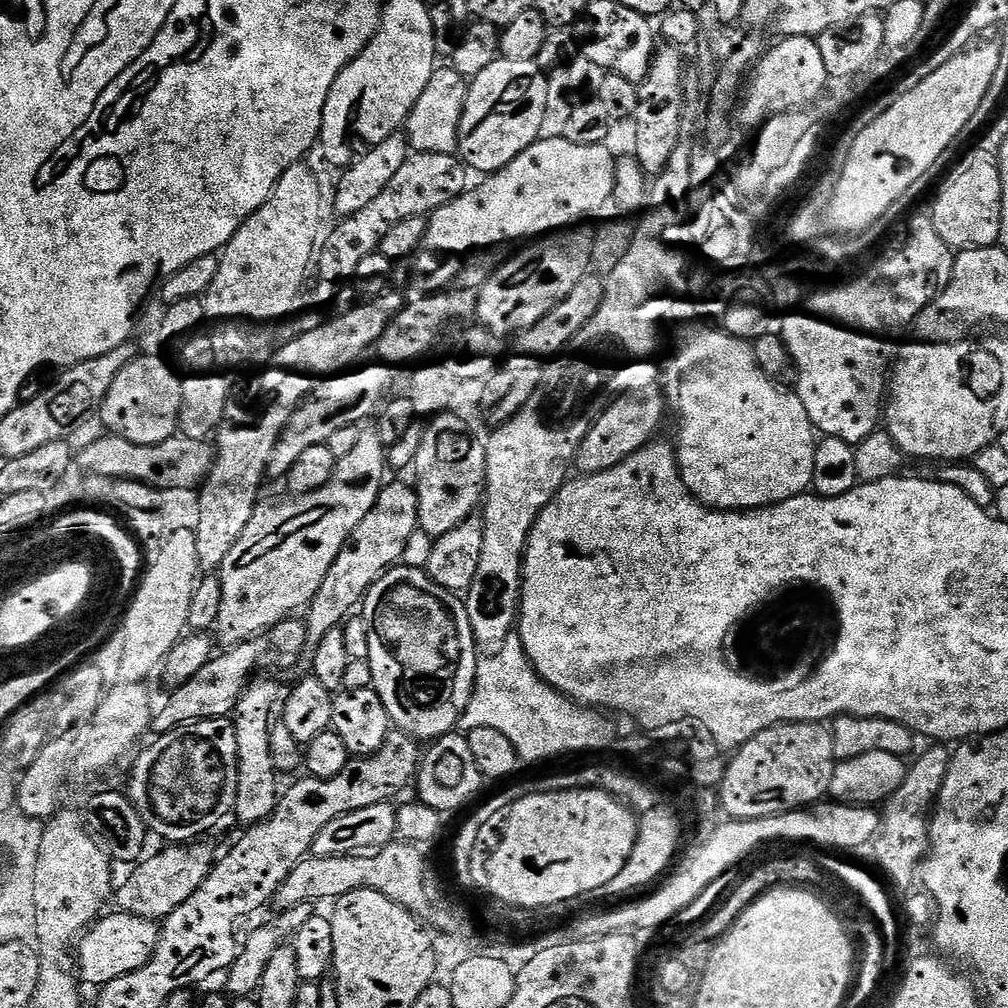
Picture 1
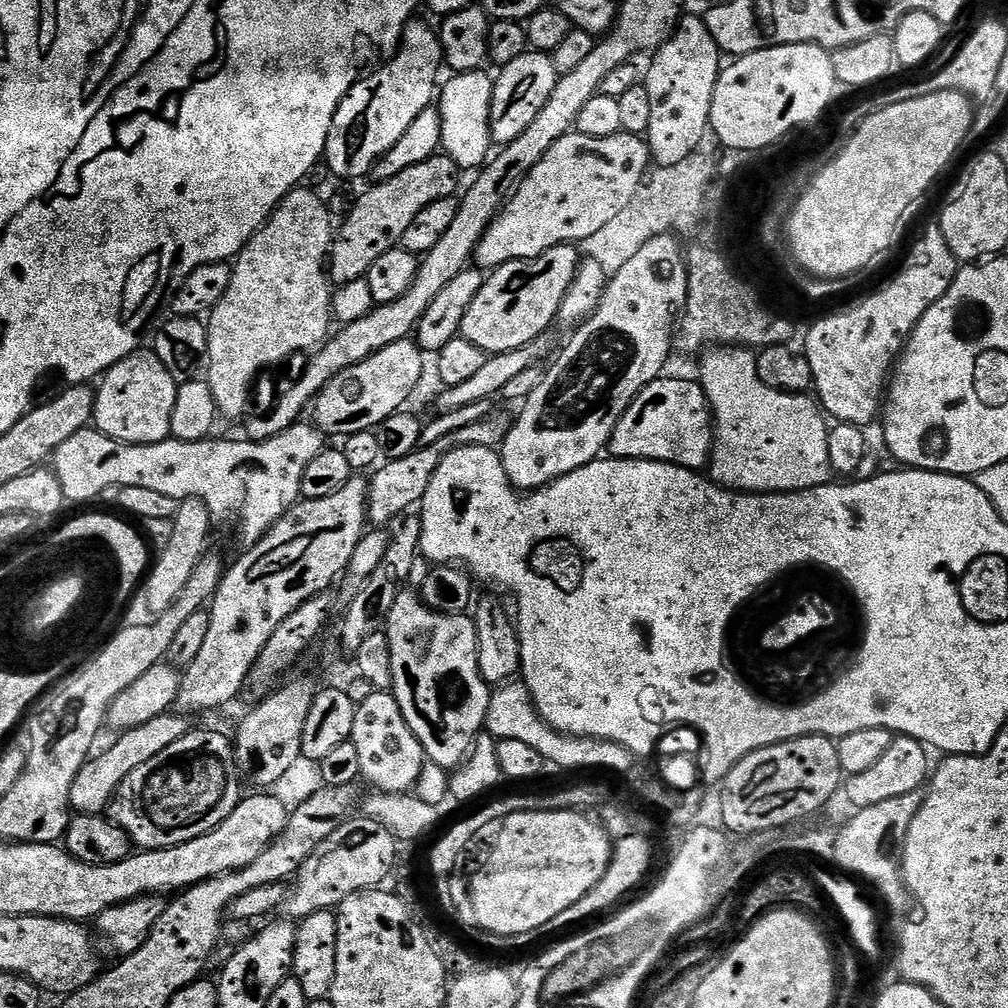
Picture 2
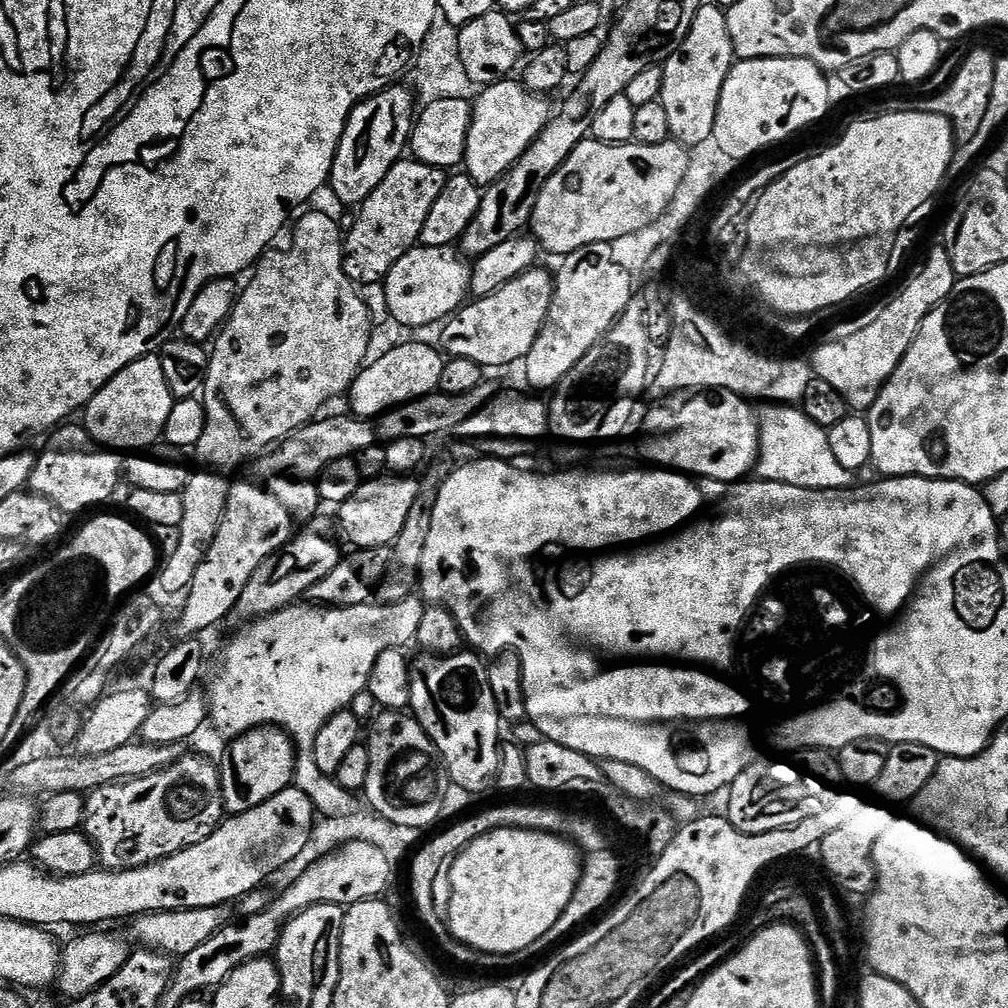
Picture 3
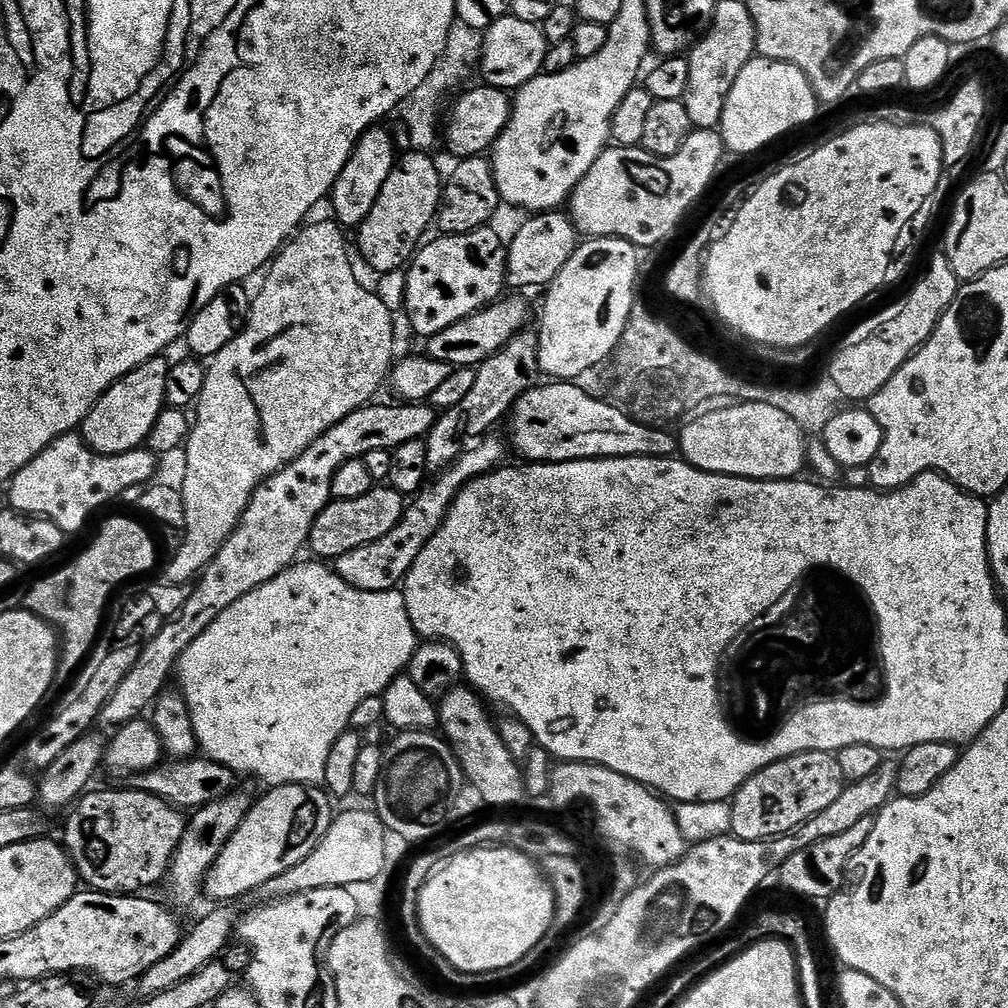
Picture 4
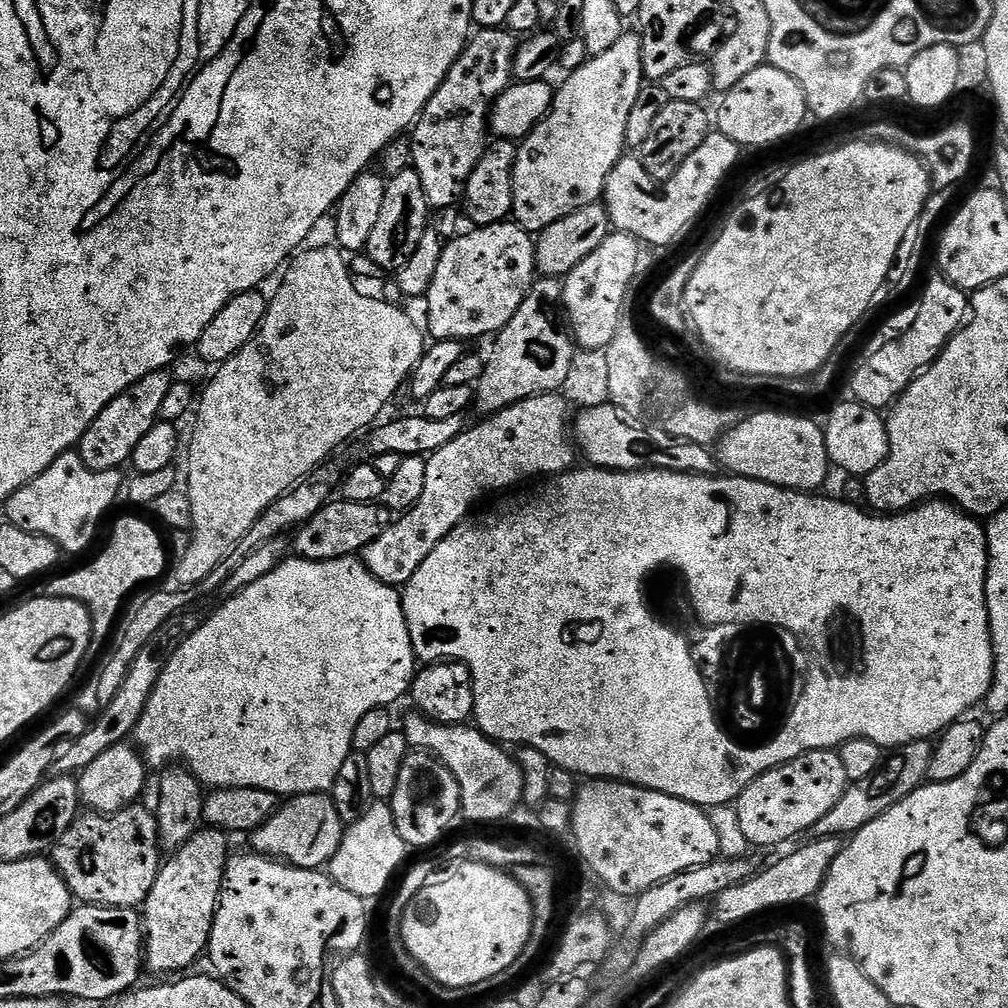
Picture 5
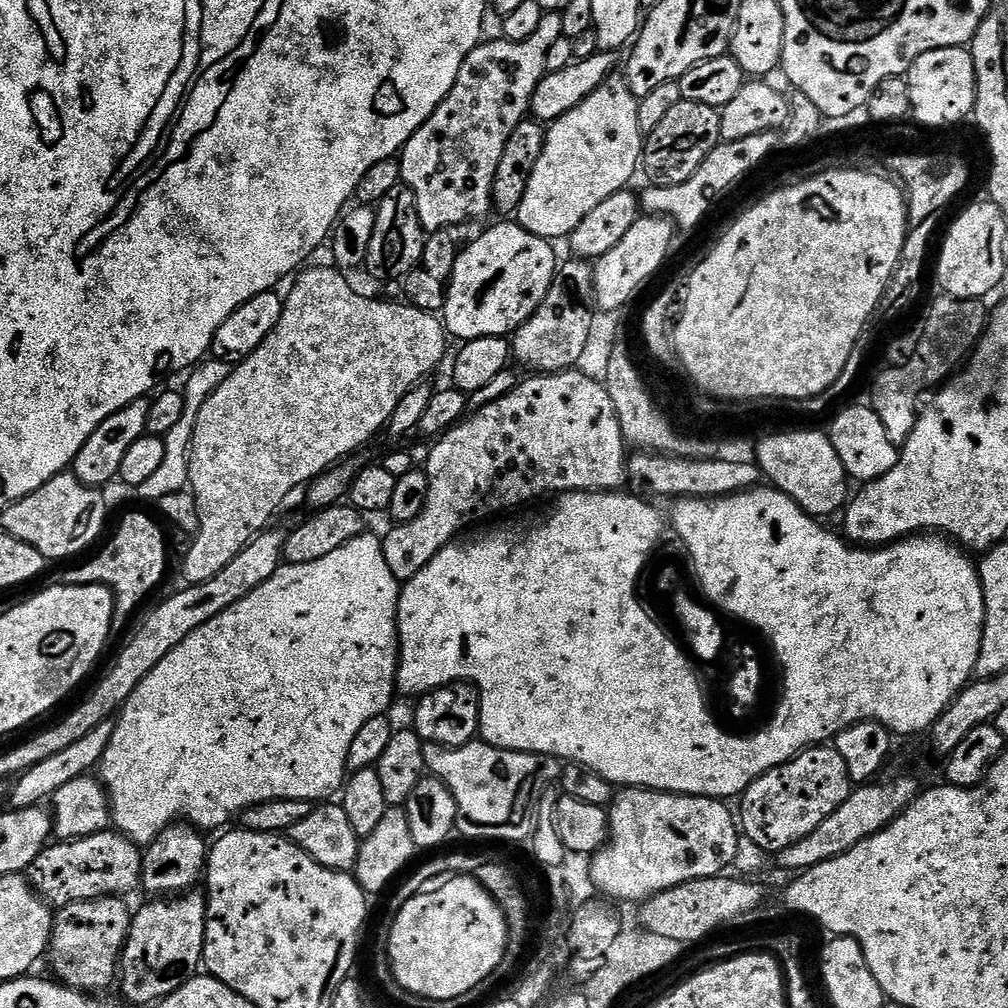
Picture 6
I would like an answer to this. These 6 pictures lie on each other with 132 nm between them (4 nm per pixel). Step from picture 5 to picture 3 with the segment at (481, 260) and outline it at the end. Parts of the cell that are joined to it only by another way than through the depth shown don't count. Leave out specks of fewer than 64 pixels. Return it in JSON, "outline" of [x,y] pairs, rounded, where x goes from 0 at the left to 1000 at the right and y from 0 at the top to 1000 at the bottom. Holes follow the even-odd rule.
{"outline":[[[438,244],[407,247],[391,260],[387,272],[379,279],[381,302],[401,325],[421,325],[424,321],[443,318],[465,297],[467,285],[468,262],[451,245]]]}

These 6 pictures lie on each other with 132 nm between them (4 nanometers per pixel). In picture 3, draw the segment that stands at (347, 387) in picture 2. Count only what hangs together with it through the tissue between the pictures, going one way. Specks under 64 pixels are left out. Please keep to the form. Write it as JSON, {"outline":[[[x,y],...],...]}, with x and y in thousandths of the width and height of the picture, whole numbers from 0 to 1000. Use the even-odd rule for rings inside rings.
{"outline":[[[397,341],[381,349],[373,358],[362,360],[343,390],[348,412],[376,415],[398,401],[405,401],[434,388],[438,375],[441,354],[436,344],[425,341]]]}

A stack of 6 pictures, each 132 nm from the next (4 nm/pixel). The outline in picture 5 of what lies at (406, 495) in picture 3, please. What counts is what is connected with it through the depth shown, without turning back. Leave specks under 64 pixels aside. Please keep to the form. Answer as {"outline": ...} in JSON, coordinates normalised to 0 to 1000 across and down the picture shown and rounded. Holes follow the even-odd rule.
{"outline":[[[340,494],[330,495],[322,504],[315,506],[312,514],[298,521],[294,532],[293,551],[299,556],[330,556],[340,552],[360,549],[367,538],[371,538],[385,525],[387,509],[380,499],[360,500]]]}

